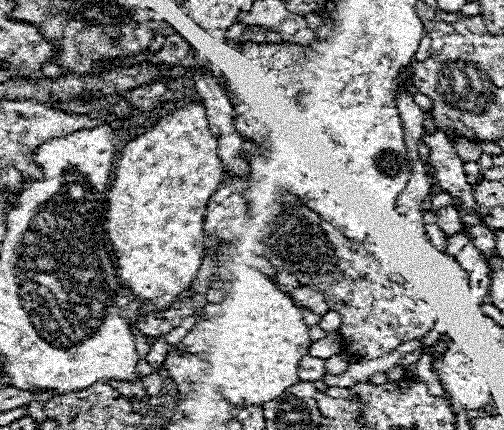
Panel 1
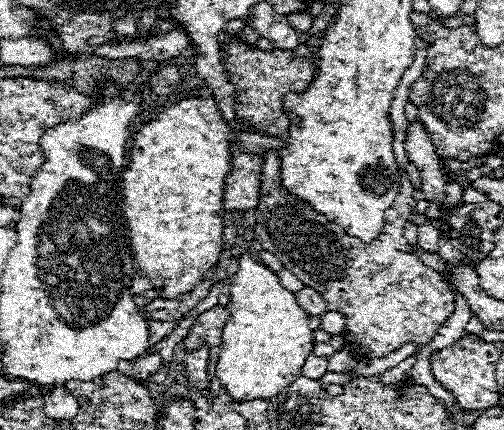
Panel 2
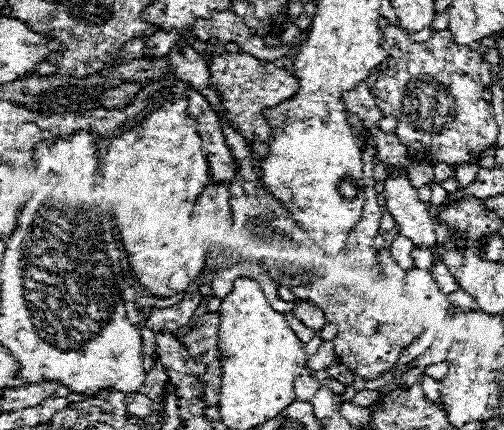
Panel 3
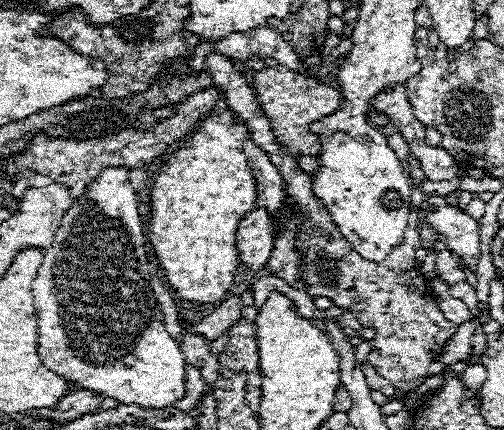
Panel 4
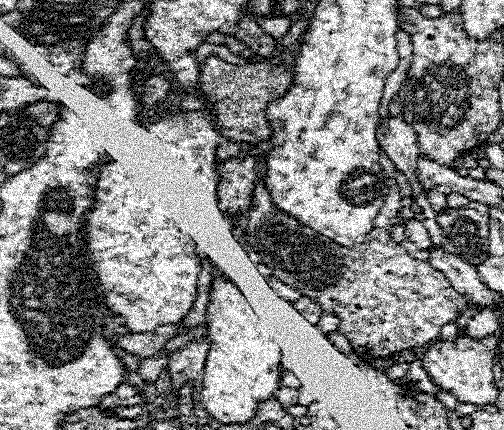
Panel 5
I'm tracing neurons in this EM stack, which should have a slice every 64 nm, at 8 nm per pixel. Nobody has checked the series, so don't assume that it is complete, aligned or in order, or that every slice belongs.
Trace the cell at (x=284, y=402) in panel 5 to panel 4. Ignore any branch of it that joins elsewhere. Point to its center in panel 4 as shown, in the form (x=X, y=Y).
(x=343, y=399)

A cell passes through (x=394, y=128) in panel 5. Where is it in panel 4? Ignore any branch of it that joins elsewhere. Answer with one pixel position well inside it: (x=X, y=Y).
(x=458, y=232)

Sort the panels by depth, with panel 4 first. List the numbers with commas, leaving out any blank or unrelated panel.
4, 3, 1, 2, 5

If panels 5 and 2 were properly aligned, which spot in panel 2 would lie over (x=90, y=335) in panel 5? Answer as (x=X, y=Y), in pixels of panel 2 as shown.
(x=114, y=296)

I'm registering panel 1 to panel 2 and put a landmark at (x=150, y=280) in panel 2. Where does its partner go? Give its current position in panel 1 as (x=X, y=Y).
(x=132, y=300)

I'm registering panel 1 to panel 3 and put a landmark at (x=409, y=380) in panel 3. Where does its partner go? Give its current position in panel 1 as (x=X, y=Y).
(x=413, y=368)

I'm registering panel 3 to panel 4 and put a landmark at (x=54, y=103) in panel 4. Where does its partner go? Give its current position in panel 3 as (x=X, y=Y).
(x=15, y=80)

